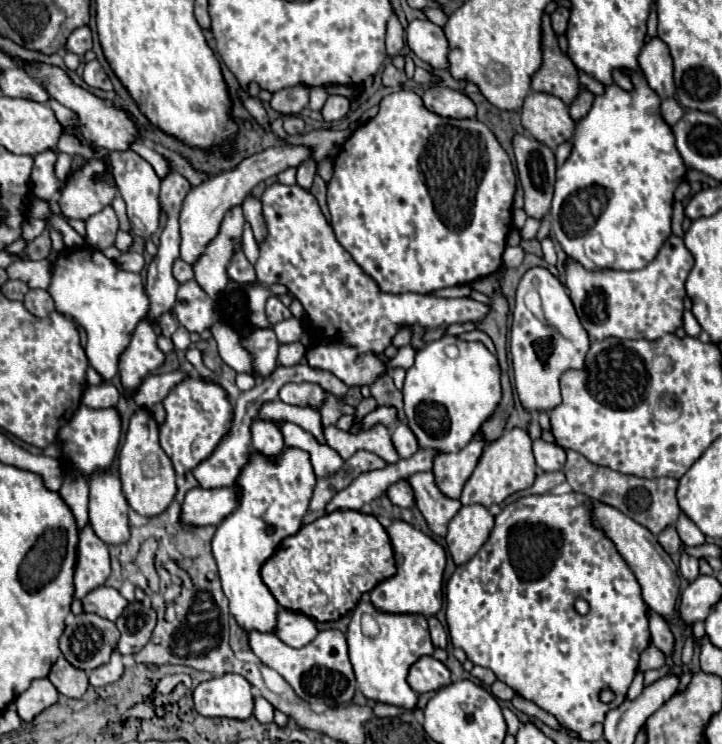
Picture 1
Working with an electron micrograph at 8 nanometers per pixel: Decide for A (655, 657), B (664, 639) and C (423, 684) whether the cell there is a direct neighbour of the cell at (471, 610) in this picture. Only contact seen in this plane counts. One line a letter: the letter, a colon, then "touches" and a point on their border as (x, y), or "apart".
A: touches (640, 655)
B: touches (649, 627)
C: apart

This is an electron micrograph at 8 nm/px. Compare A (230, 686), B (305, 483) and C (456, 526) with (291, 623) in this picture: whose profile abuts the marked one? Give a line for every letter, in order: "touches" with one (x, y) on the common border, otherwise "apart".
A: apart
B: touches (277, 619)
C: apart

